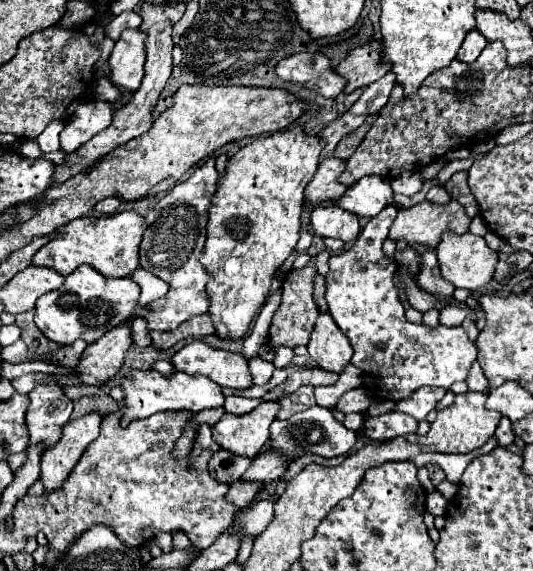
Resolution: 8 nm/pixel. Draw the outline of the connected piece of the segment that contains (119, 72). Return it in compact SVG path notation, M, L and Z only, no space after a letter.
M125 30L115 42L109 56L111 82L125 88L127 92L137 92L143 80L145 64L145 34L141 30Z

